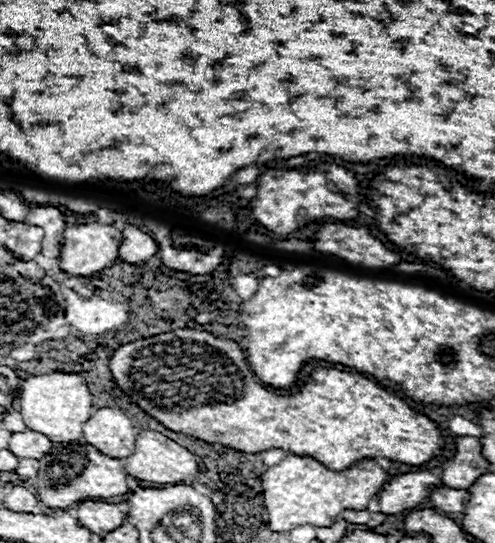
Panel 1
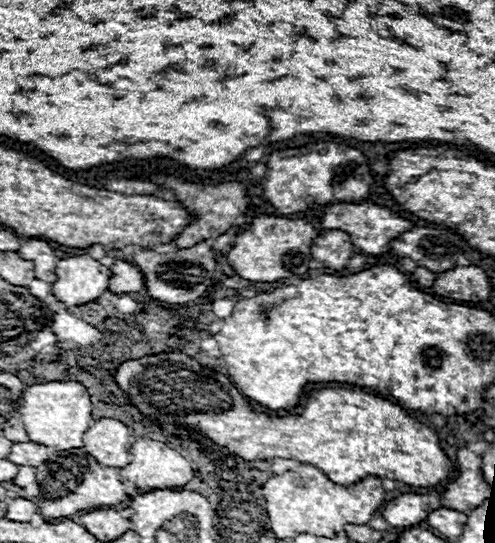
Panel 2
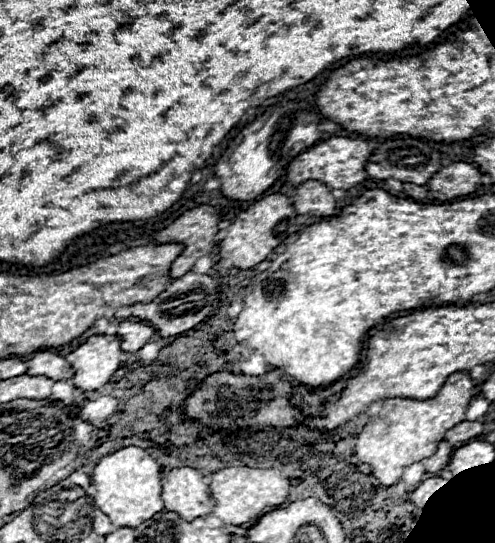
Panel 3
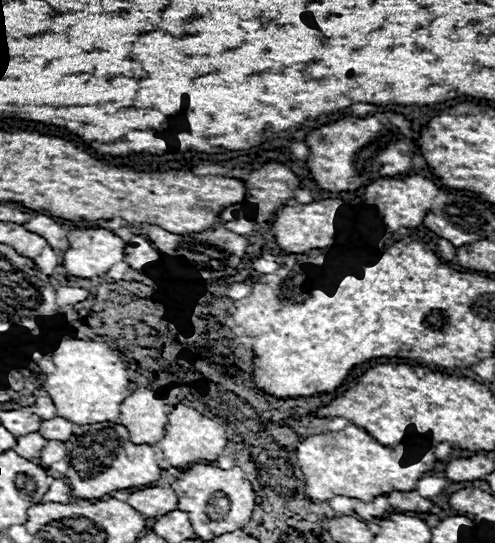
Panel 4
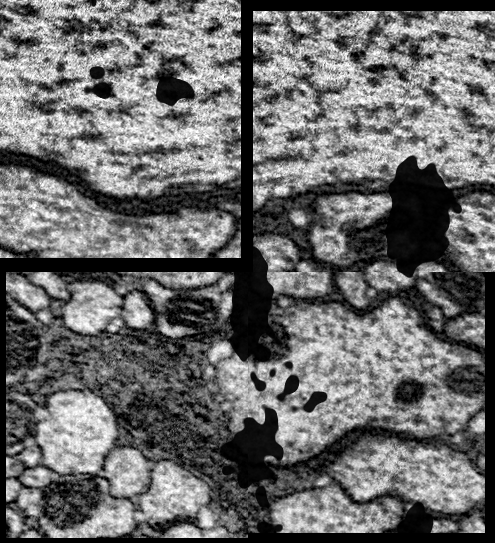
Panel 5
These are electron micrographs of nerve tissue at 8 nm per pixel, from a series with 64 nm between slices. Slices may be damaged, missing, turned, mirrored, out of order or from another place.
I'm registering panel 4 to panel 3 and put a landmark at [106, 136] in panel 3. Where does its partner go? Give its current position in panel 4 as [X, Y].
[210, 69]

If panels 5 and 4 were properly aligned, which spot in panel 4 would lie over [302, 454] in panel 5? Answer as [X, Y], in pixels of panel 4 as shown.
[327, 396]

